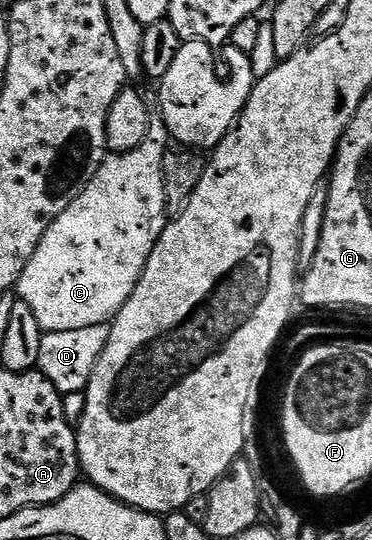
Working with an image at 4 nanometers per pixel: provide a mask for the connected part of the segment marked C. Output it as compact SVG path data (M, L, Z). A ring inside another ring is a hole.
M152 114L145 141L132 151L108 154L95 176L87 182L87 188L71 202L65 213L57 216L53 225L49 225L17 284L18 298L33 309L33 317L37 317L37 325L43 332L65 333L65 329L110 324L125 301L129 301L155 243L169 222L162 179L162 161L168 150L169 136L163 116Z

